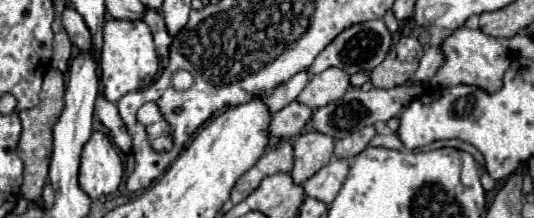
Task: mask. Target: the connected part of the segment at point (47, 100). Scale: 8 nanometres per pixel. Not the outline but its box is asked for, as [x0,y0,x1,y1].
[17,70,65,202]

